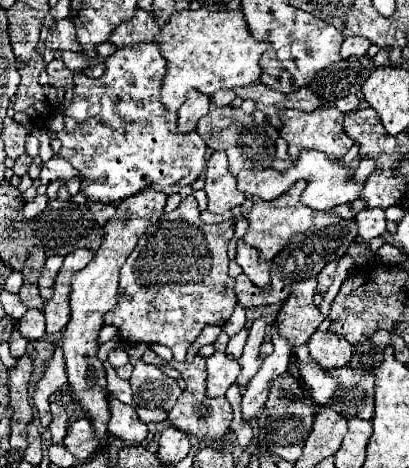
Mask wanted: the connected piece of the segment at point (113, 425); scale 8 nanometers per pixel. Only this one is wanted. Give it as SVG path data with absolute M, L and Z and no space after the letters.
M109 398L109 410L111 410L111 418L107 422L109 434L125 440L127 444L139 444L147 438L147 424L139 420L135 408L115 398Z

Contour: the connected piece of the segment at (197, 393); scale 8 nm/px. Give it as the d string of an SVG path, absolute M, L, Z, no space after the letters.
M197 356L193 362L175 362L173 366L177 370L181 370L181 376L183 376L187 388L179 396L175 408L169 412L169 422L175 428L179 428L179 430L183 430L187 434L195 434L197 438L209 438L209 440L221 438L229 430L233 410L231 410L231 406L229 406L225 396L221 396L221 398L207 398L205 396L205 378L207 378L205 360L201 356Z

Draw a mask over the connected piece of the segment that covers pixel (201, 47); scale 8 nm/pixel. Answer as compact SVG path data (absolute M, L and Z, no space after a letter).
M205 8L177 12L161 26L157 34L161 56L167 60L167 72L161 84L161 102L169 112L177 112L189 90L215 94L219 88L237 88L257 82L261 76L259 58L269 48L249 36L245 16L237 10L209 12Z

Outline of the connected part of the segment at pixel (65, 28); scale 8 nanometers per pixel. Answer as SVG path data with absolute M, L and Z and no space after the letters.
M59 20L49 28L45 46L53 52L57 50L71 50L71 52L79 52L81 46L77 44L77 36L75 36L75 26L71 20Z

